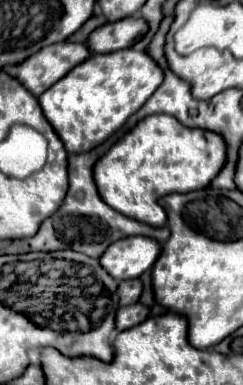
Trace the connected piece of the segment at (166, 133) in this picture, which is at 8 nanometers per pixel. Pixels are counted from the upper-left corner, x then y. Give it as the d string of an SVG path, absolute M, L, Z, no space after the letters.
M149 115L95 163L95 183L103 201L107 201L107 205L117 209L119 213L153 227L161 227L167 223L167 215L159 205L159 199L169 193L187 193L207 187L217 171L221 171L221 165L225 165L225 149L225 139L217 137L215 133L179 125L179 121L171 115Z

